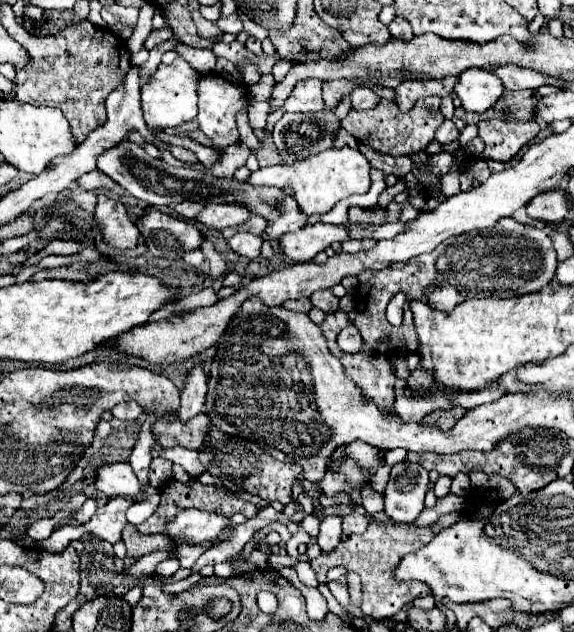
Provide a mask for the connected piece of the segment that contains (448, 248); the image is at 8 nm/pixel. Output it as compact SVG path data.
M511 217L501 219L495 227L487 231L471 231L459 237L445 239L435 251L423 253L409 263L395 263L391 267L379 271L363 271L357 275L357 317L355 327L361 331L363 349L355 355L343 353L337 347L337 333L323 333L329 351L341 359L345 373L363 389L363 393L373 399L377 405L385 409L393 409L395 403L396 377L391 371L387 355L393 347L401 345L407 351L417 349L417 335L413 329L413 315L411 309L405 307L405 317L399 327L389 325L385 319L385 301L399 291L407 295L407 301L421 301L439 311L453 311L455 305L463 303L471 297L521 297L539 291L541 287L549 285L557 267L557 255L553 247L553 233L555 225L547 225L545 229L537 227L523 227L521 223L513 221Z

